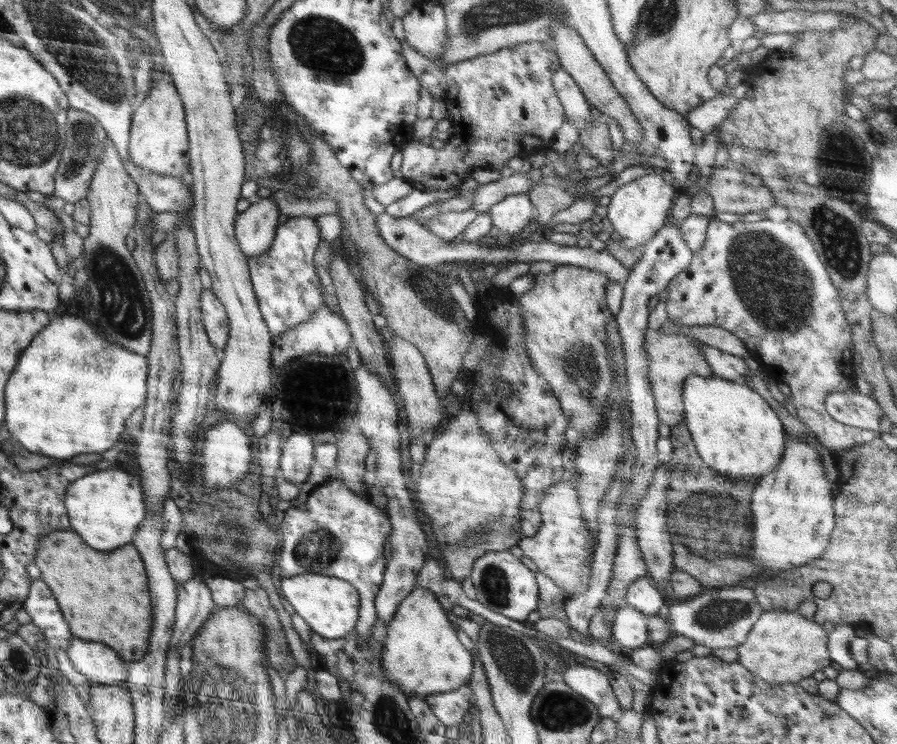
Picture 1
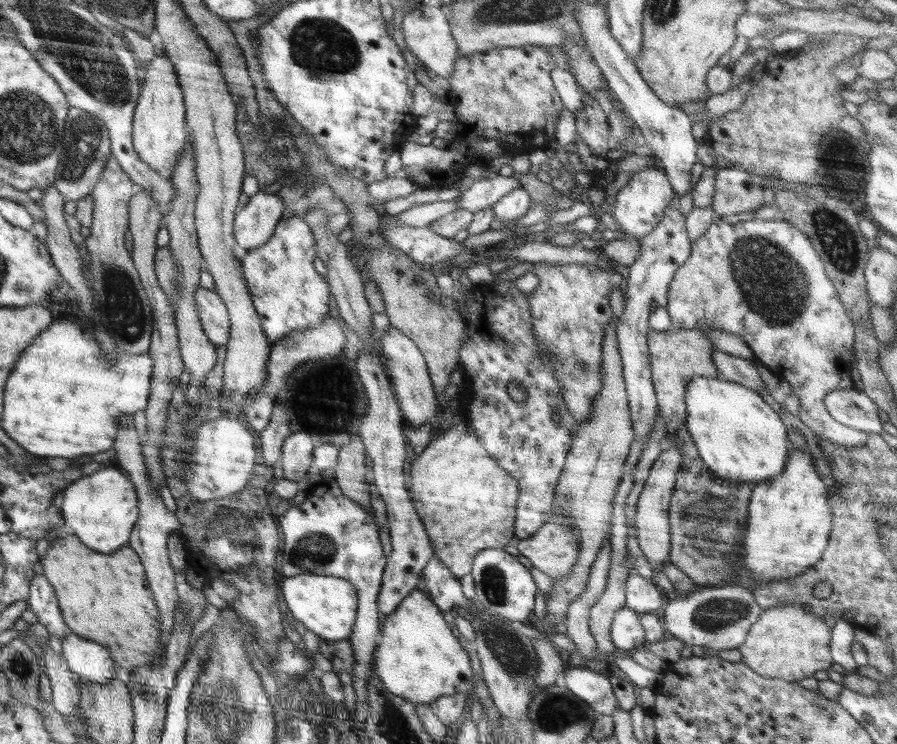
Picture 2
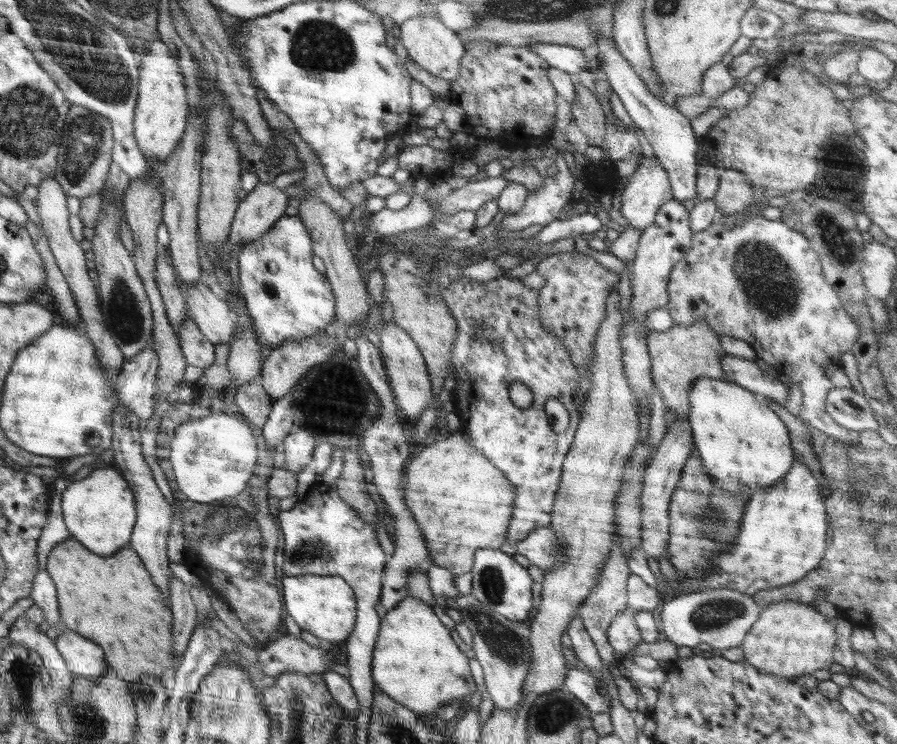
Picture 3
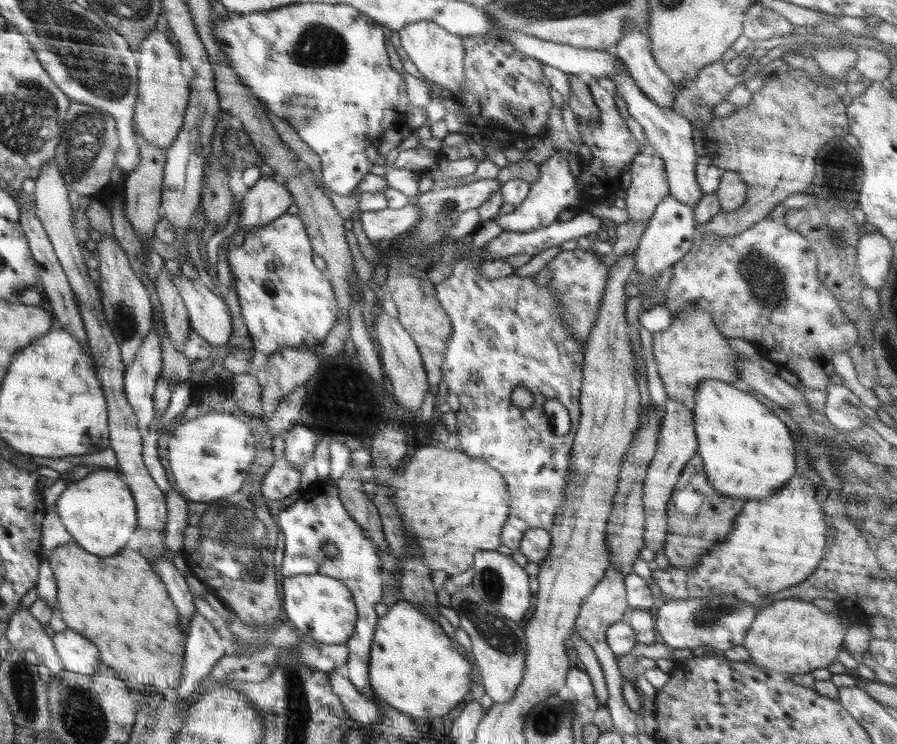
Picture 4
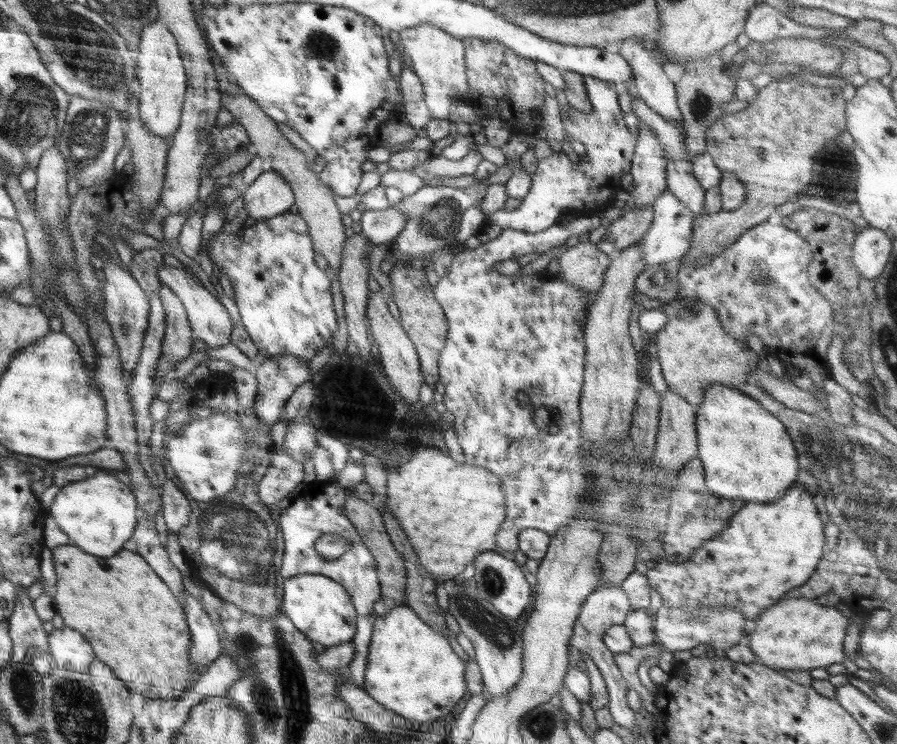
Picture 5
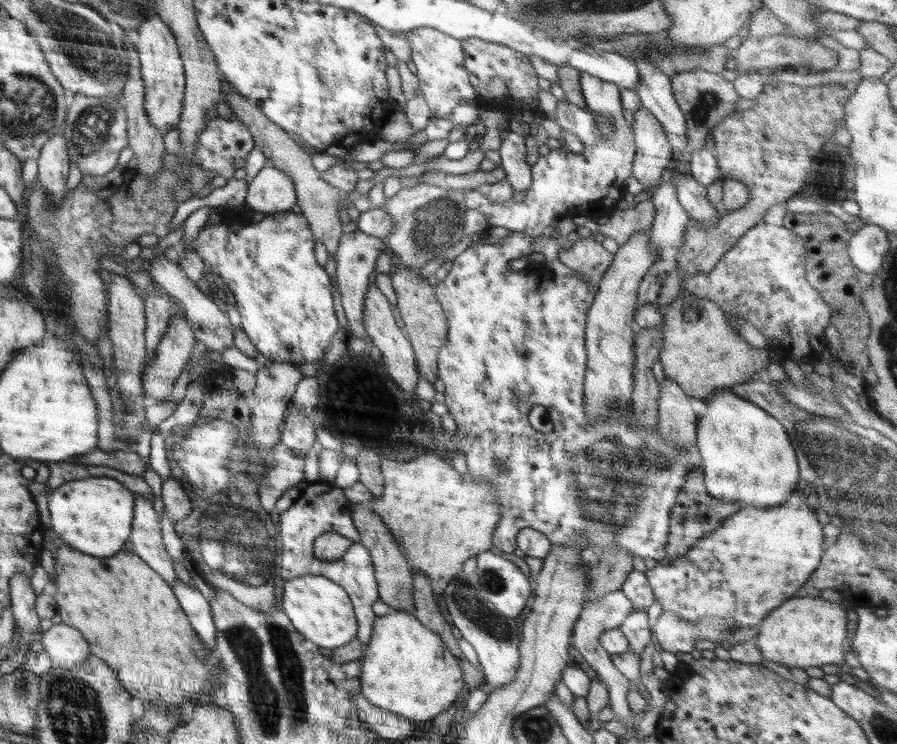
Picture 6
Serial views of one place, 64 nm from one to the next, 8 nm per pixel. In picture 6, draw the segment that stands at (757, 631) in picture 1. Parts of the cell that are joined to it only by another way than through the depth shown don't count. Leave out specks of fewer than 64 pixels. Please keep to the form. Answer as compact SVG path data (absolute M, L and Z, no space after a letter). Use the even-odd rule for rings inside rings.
M792 597L770 611L759 623L760 633L754 639L755 646L764 656L765 662L774 662L780 666L802 670L824 664L844 666L848 625L846 612L849 608L853 607L845 601L837 604L820 597Z

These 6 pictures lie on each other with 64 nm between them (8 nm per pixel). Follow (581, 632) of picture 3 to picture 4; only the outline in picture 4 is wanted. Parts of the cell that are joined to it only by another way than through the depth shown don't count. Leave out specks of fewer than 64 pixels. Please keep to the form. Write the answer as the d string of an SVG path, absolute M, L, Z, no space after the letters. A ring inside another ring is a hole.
M573 631L570 638L572 639L573 648L576 649L577 657L581 660L584 670L588 673L590 679L592 679L594 695L598 698L601 707L606 706L609 695L604 673L602 672L602 667L600 666L600 661L598 661L596 653L592 650L592 646L576 632Z

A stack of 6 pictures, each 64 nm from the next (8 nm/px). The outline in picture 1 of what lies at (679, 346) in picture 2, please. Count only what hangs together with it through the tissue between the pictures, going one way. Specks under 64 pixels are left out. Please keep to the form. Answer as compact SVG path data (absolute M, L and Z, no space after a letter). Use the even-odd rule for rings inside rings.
M648 329L644 335L648 380L654 400L660 426L665 430L685 422L682 387L690 375L707 377L712 374L700 352L700 344L694 338L684 334L665 335L654 329Z

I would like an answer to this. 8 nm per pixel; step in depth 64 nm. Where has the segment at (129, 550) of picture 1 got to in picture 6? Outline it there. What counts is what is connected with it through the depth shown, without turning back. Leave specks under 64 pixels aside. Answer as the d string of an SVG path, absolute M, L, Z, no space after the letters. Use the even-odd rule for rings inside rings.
M66 544L57 545L54 553L56 558L56 580L55 585L58 587L56 592L55 602L57 603L57 614L62 617L62 623L69 625L71 628L76 628L81 634L86 636L85 640L90 644L90 652L93 656L101 657L106 664L109 664L110 668L121 680L121 683L126 688L127 692L133 694L134 697L141 699L144 705L155 704L155 706L164 706L168 711L176 713L180 711L179 708L187 702L191 702L191 705L221 705L221 691L217 695L208 695L207 690L210 681L214 679L214 673L220 671L221 661L218 658L218 654L213 650L206 650L206 644L202 644L197 639L197 635L193 632L193 629L188 623L186 613L180 607L179 601L174 595L173 588L168 585L164 579L162 579L141 557L138 557L133 551L122 549L122 552L118 552L117 556L112 557L94 557L88 553L78 552L76 548L72 546L66 546Z

